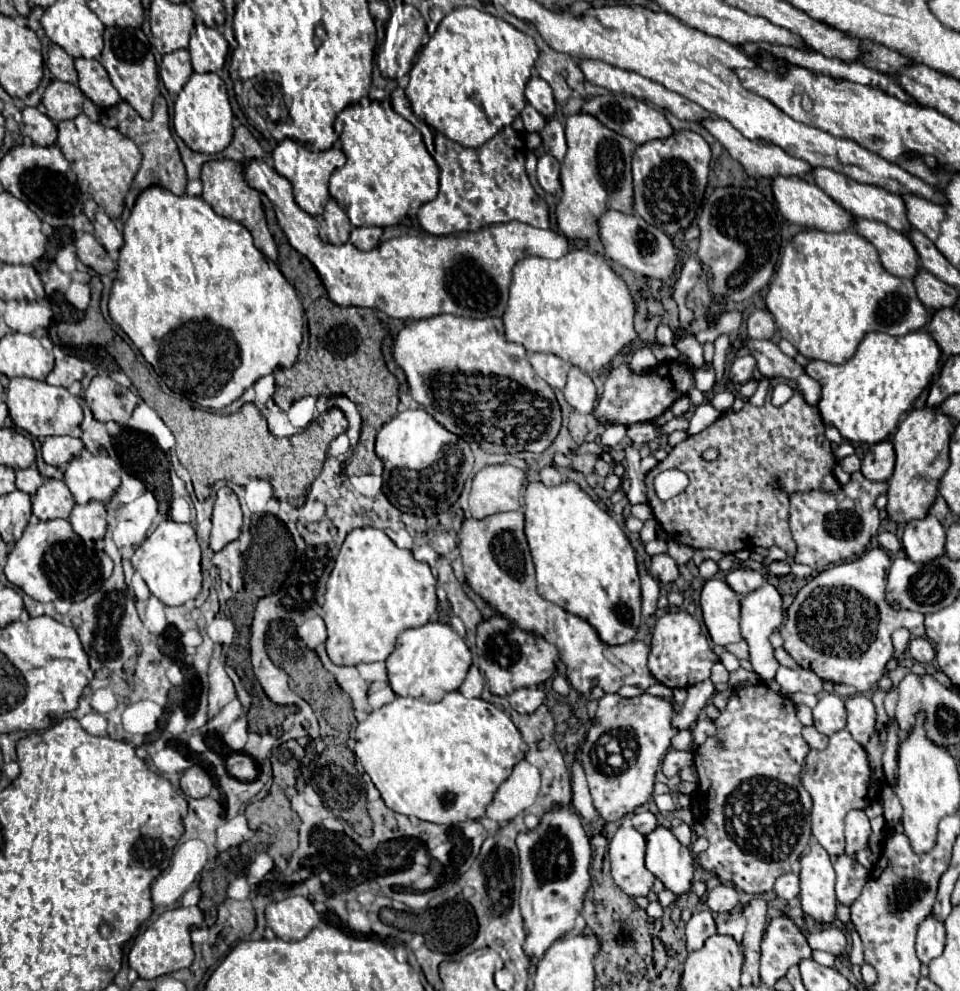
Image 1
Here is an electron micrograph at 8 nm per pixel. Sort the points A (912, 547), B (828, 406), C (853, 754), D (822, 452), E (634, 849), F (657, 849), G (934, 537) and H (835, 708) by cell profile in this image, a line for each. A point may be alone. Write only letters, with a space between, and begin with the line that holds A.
A G
B
C
D
E
F
H

